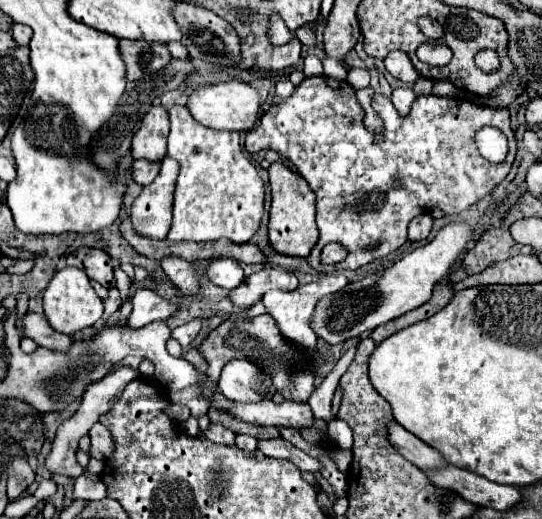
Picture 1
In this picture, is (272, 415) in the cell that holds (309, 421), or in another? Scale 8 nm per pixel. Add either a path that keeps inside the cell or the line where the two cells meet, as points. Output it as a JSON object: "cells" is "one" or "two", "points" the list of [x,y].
{"cells":"one","points":[[283,413]]}

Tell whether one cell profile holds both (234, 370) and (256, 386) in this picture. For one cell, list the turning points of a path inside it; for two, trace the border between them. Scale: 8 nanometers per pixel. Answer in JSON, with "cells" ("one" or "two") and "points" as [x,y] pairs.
{"cells":"one","points":[[247,376]]}

